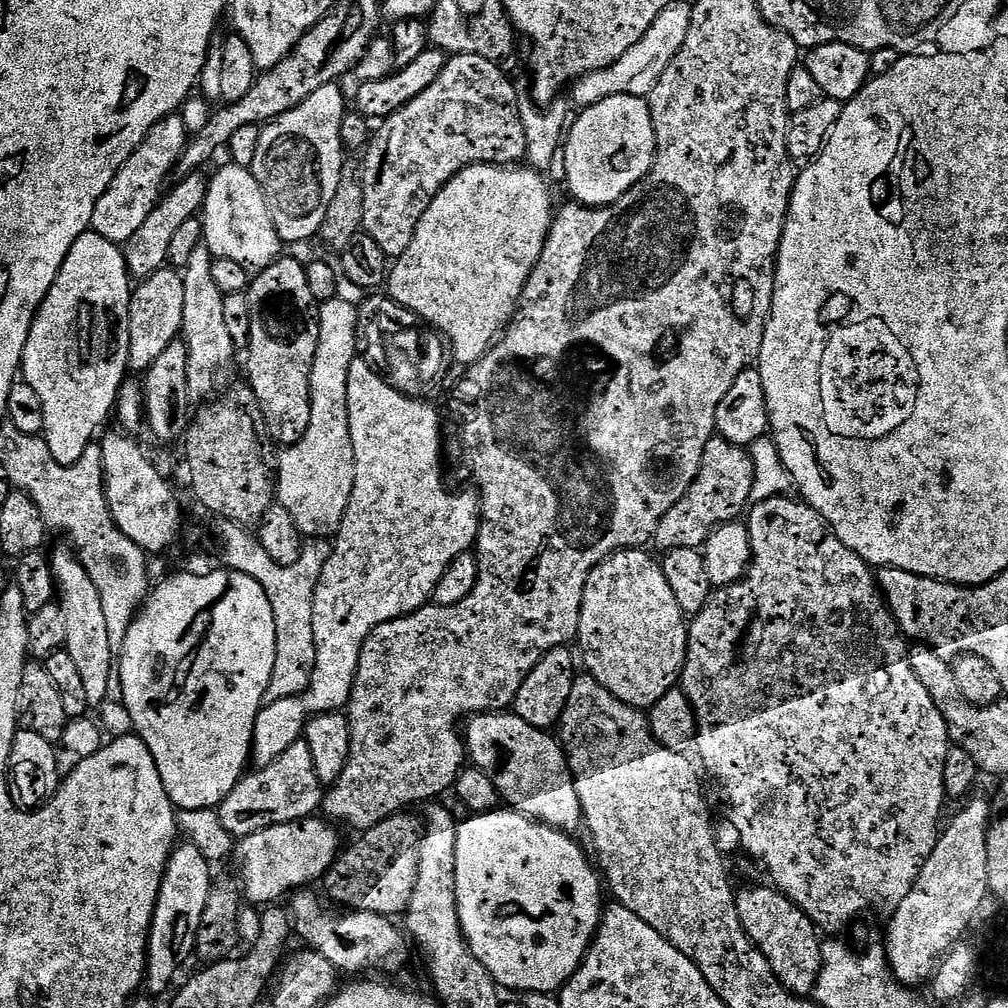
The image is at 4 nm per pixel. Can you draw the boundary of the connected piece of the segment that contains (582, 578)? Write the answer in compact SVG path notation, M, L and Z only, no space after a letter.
M625 546L613 547L611 550L593 557L585 565L578 578L578 587L575 589L574 596L579 601L578 607L574 612L574 625L570 633L570 645L576 651L576 660L584 667L584 672L589 681L596 684L597 687L611 693L617 700L622 701L633 710L650 710L657 702L664 698L671 690L677 687L677 682L683 672L685 671L685 658L686 658L686 642L688 635L686 634L685 627L687 622L686 612L684 614L676 596L672 593L672 588L668 585L669 577L664 573L660 566L658 566L655 557L650 553L646 553L642 548L631 548Z

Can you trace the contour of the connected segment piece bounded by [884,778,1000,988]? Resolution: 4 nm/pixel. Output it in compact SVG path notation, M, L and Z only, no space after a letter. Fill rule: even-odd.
M988 778L988 781L977 783L961 803L961 808L956 813L949 815L944 821L944 827L940 830L940 837L930 854L930 858L919 874L918 882L902 900L901 908L884 934L884 949L886 957L892 968L895 979L905 987L912 987L916 980L928 976L932 967L938 964L939 955L951 947L953 943L963 935L971 919L978 916L982 906L988 900L990 878L990 846L988 835L992 832L996 812L996 799L1000 796L1000 788L997 781Z

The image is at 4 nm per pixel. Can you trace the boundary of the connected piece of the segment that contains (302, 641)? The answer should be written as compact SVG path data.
M327 538L319 539L310 548L310 552L301 553L288 563L270 566L264 562L264 568L258 568L258 576L262 578L261 586L271 598L275 622L277 624L277 657L269 688L265 699L272 704L280 704L311 687L314 662L316 661L316 590L318 576L324 562L330 555L331 543Z

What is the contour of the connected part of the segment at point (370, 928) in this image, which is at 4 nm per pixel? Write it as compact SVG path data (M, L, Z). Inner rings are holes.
M310 881L305 883L292 884L287 891L283 891L274 903L279 914L284 916L290 928L290 940L297 949L311 949L313 944L324 944L322 956L335 966L337 970L355 970L362 966L370 969L390 970L391 972L401 971L410 956L410 944L405 934L394 924L387 920L387 915L373 909L350 910L344 916L328 908L330 893L321 881Z

